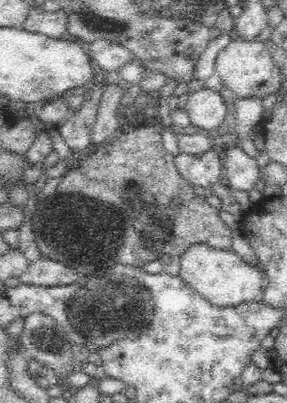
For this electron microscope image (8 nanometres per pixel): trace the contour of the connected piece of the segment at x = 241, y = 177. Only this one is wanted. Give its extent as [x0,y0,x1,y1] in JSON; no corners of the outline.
[221,144,259,192]

